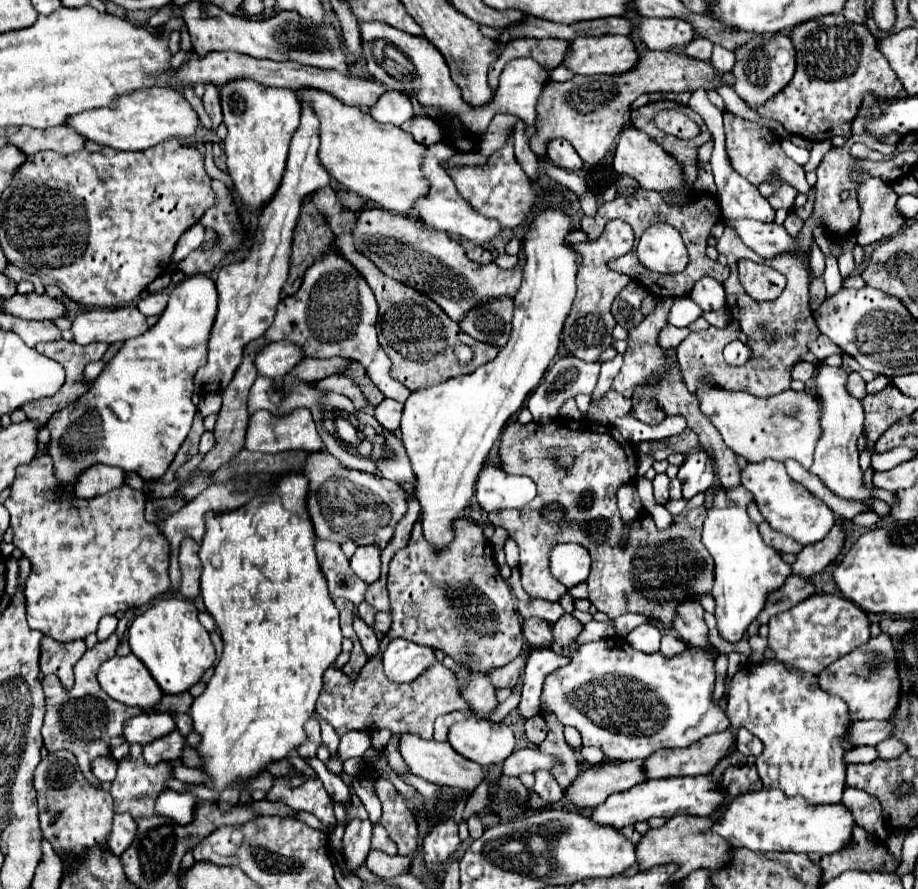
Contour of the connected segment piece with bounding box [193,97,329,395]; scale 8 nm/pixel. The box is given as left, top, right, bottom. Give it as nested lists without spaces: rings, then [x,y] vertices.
[[[307,99],[301,101],[301,125],[295,131],[289,157],[283,173],[283,181],[275,191],[275,197],[265,205],[263,215],[259,217],[259,229],[255,235],[255,243],[243,261],[225,265],[217,275],[217,291],[219,291],[219,311],[211,329],[209,345],[207,345],[207,363],[197,369],[193,383],[195,393],[205,395],[211,391],[223,391],[231,383],[235,369],[243,361],[243,349],[249,341],[263,337],[263,333],[271,327],[275,317],[275,309],[281,301],[281,287],[287,281],[289,273],[289,255],[291,255],[291,237],[295,229],[295,221],[299,217],[299,209],[303,199],[329,185],[329,173],[323,169],[317,149],[319,149],[319,119],[315,117],[311,103]]]

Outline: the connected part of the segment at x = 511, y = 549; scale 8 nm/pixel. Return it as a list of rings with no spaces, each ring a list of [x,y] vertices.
[[[507,539],[505,543],[505,555],[507,555],[507,565],[513,569],[519,563],[519,547],[515,545],[513,539]]]

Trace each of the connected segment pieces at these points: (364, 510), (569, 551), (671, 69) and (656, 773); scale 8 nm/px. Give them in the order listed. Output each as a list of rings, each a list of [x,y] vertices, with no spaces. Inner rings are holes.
[[[317,451],[311,453],[307,457],[305,467],[301,469],[301,475],[305,475],[309,479],[309,493],[307,493],[307,513],[311,517],[315,535],[319,539],[331,539],[337,543],[345,543],[351,539],[357,541],[357,545],[377,545],[381,549],[385,549],[387,541],[393,537],[395,525],[397,521],[407,513],[407,501],[405,501],[405,491],[393,483],[387,481],[385,477],[375,477],[371,473],[363,473],[363,471],[355,471],[355,469],[345,469],[331,453],[327,451]],[[339,505],[363,505],[359,509],[355,509],[357,515],[347,515],[349,519],[341,519],[339,515]]]
[[[559,543],[549,551],[551,575],[561,581],[567,589],[587,581],[591,557],[587,549],[575,543]]]
[[[645,51],[639,57],[639,63],[631,73],[621,75],[597,75],[585,77],[577,75],[571,81],[557,83],[549,81],[537,101],[537,139],[531,139],[531,151],[539,157],[545,157],[547,141],[555,137],[567,139],[579,157],[587,165],[597,165],[603,161],[615,143],[617,135],[625,125],[625,115],[629,115],[629,105],[643,93],[693,93],[695,89],[719,89],[721,85],[733,87],[735,77],[733,73],[719,73],[711,63],[691,59],[681,53],[663,53],[663,51]]]
[[[727,729],[723,733],[707,735],[685,749],[661,749],[645,759],[645,775],[659,779],[711,773],[733,747],[735,733]]]

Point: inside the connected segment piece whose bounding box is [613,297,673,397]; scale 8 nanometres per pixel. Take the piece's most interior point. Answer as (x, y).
(644, 357)

